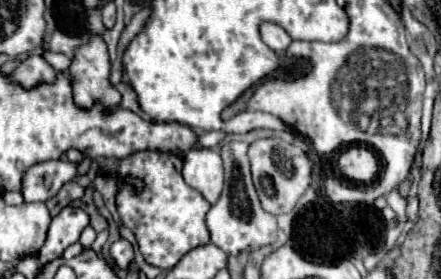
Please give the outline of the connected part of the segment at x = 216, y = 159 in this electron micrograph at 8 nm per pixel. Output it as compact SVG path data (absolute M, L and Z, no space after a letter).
M192 148L186 156L186 184L196 188L210 204L222 194L224 166L222 158L212 148Z

